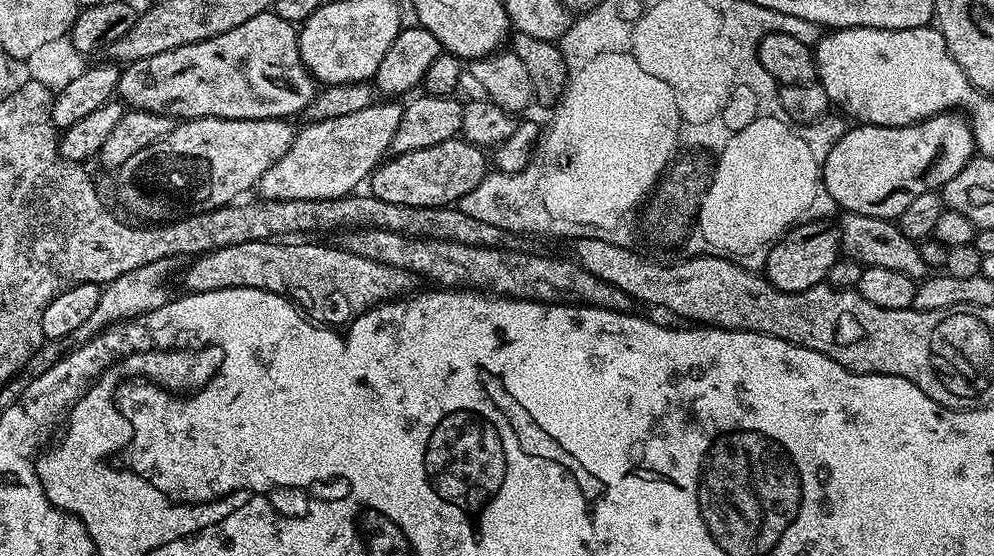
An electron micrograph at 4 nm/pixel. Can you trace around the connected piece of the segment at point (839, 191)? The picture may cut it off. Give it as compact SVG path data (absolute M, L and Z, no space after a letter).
M955 111L940 112L928 120L919 120L917 124L907 124L901 128L878 126L877 124L861 123L852 126L845 136L836 140L836 145L822 160L824 185L832 195L833 205L839 206L844 212L857 212L874 218L895 221L914 202L914 198L933 187L935 180L946 182L966 166L977 151L976 139L972 136L972 125L963 115Z

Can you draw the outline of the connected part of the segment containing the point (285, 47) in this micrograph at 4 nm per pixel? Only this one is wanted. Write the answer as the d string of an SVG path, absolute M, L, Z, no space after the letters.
M269 10L216 37L134 61L120 73L118 96L129 109L161 112L181 121L201 120L207 116L227 120L282 120L292 118L295 112L296 115L303 113L317 91L317 81L302 62L297 25L278 18L275 11Z

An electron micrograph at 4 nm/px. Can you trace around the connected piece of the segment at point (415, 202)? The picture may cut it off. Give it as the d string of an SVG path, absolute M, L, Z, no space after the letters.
M457 138L385 159L370 177L370 192L382 202L408 207L446 208L459 205L463 196L476 192L483 180L485 183L489 172L490 160L485 149Z

